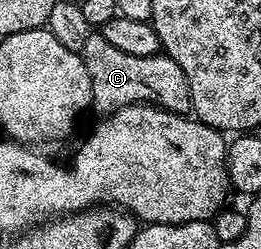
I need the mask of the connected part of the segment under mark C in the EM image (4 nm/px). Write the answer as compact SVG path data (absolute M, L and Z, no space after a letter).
M91 33L87 37L87 45L79 52L87 65L87 73L91 77L91 93L93 107L101 113L112 113L124 107L152 105L165 111L185 113L192 108L191 93L187 85L187 77L183 77L183 69L175 65L175 61L164 53L151 57L135 57L131 53L123 53L123 49L115 49L99 33Z

